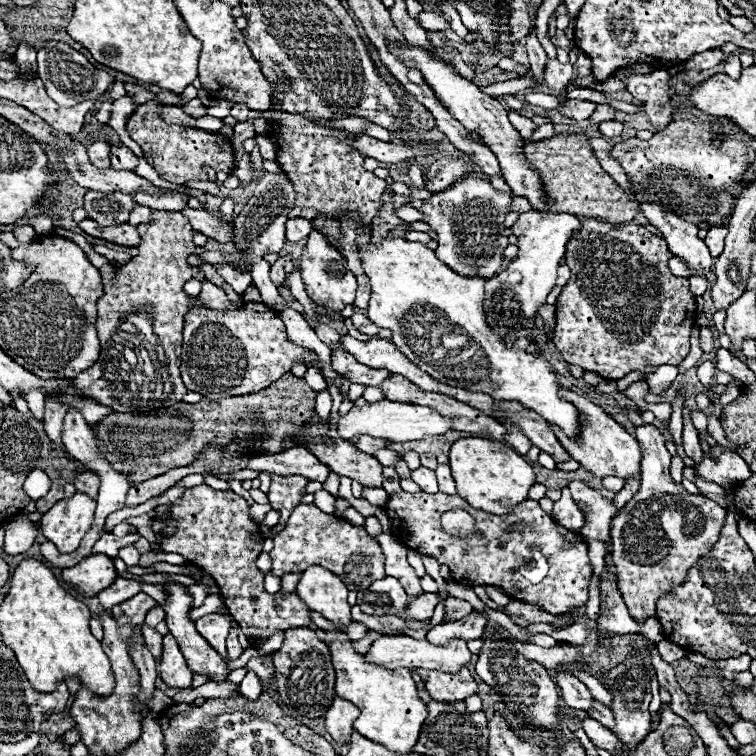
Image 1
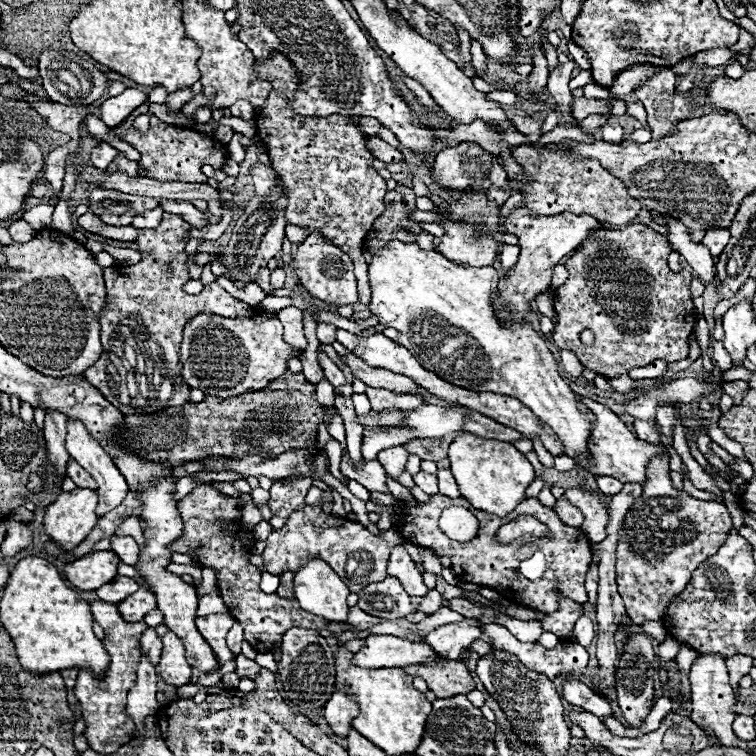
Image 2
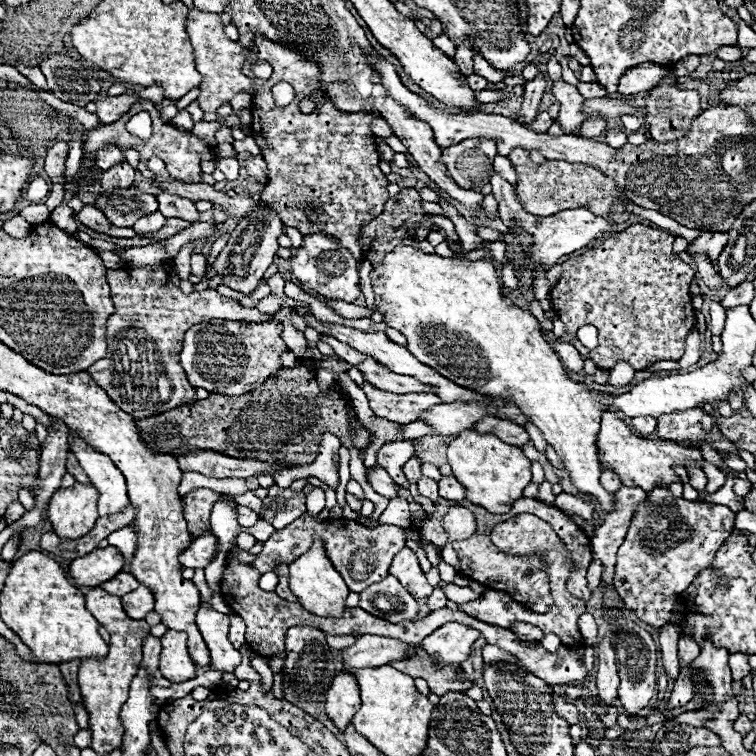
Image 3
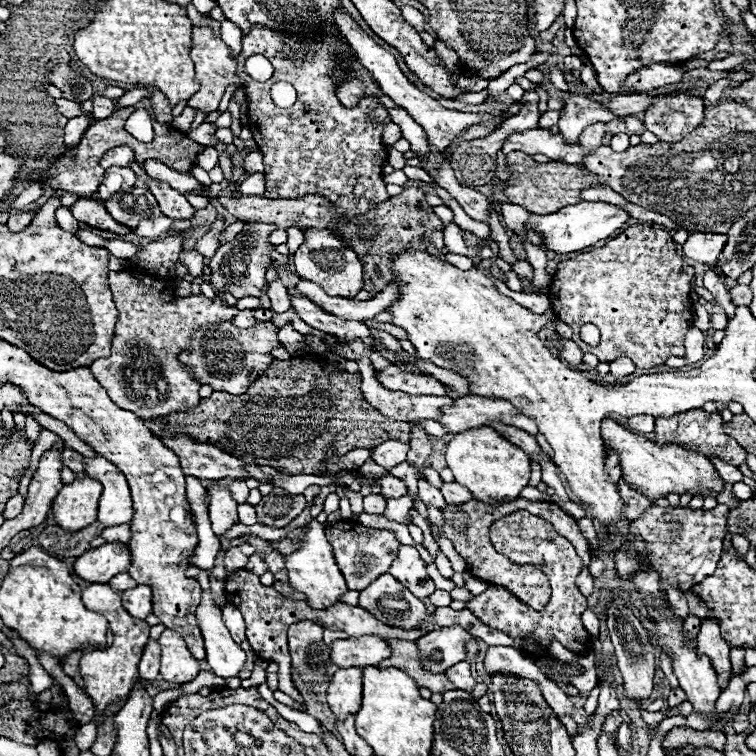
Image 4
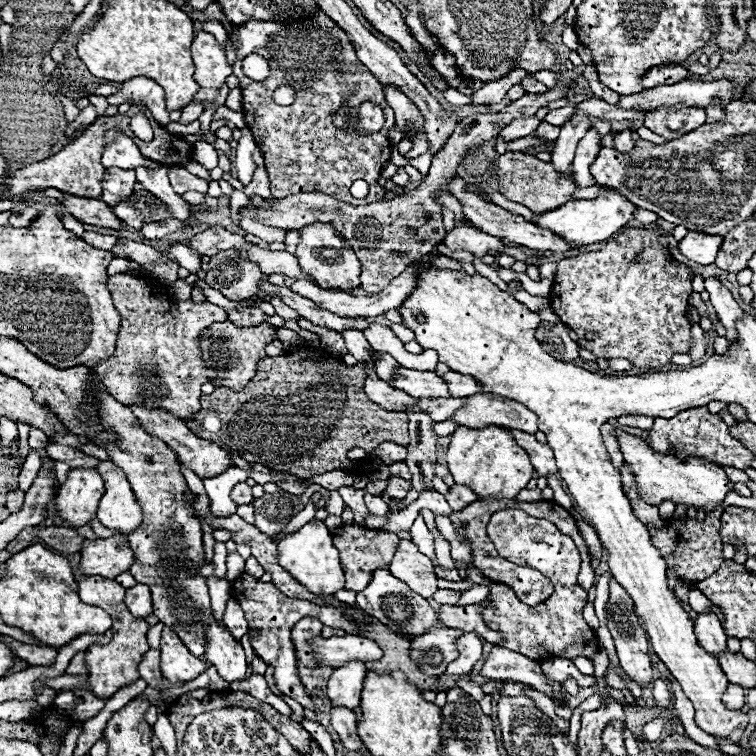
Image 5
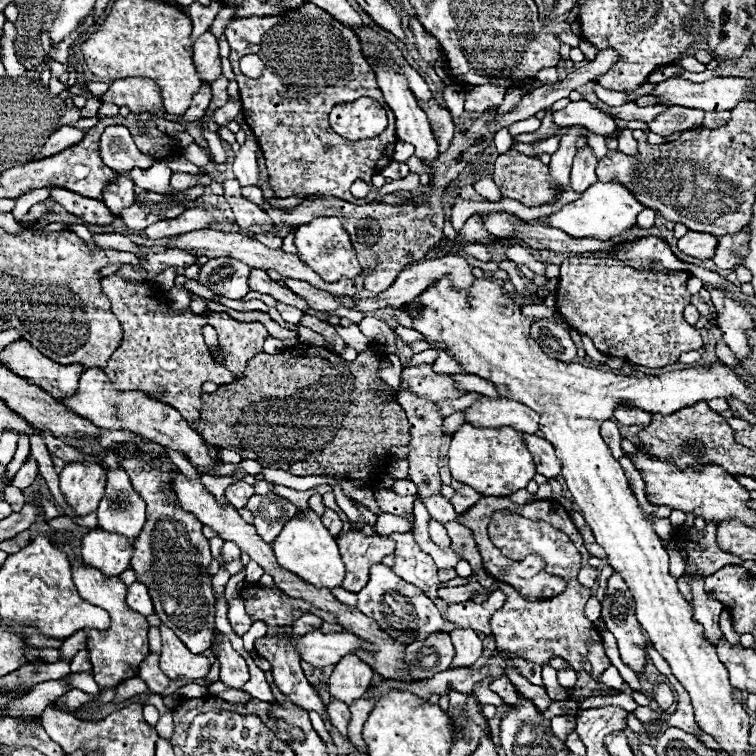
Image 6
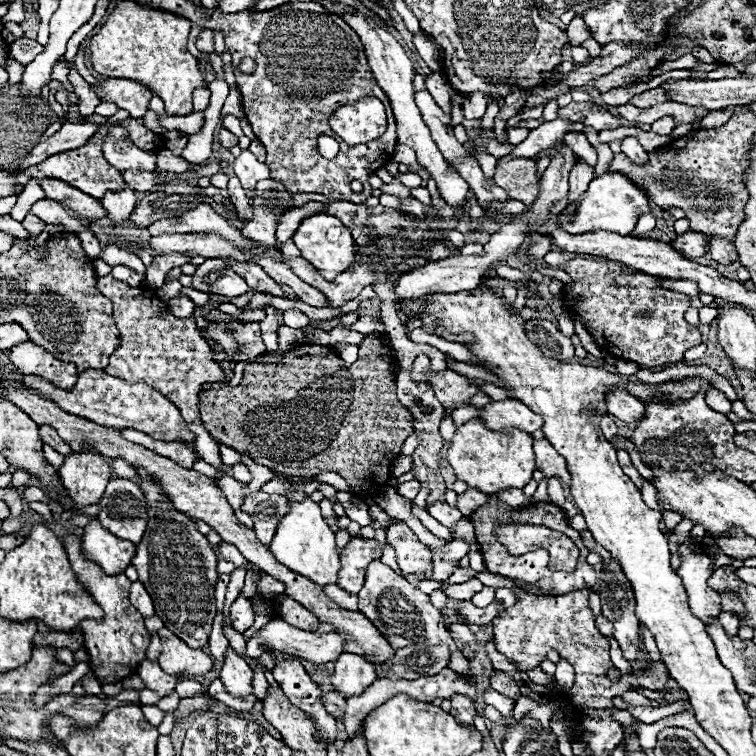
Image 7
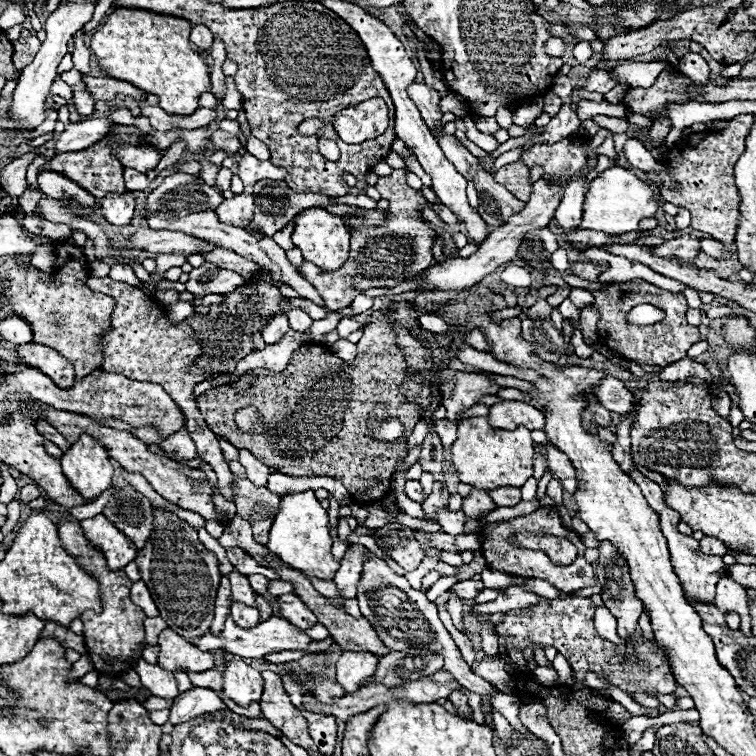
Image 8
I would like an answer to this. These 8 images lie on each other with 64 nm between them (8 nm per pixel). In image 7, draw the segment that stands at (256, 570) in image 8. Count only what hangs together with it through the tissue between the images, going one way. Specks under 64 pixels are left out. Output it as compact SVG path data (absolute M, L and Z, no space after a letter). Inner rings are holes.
M227 542L220 544L220 550L217 557L218 559L222 558L232 562L237 568L244 567L246 570L255 568L251 562L245 559L236 546Z

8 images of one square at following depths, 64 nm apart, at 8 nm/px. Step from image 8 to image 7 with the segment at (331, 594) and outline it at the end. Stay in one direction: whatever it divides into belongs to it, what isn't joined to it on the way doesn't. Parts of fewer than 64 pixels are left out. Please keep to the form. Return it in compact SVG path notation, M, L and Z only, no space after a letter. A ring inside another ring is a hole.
M326 584L326 586L320 586L322 590L326 590L326 594L332 594L334 596L334 602L338 602L342 608L348 608L352 612L358 610L356 606L356 596L352 594L346 594L342 588L338 588L336 584Z

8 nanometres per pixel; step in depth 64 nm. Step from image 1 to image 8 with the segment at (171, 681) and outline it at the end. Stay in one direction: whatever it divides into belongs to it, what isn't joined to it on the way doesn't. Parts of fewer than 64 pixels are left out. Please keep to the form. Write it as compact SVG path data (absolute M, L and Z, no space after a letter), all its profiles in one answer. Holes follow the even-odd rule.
M164 630L158 640L160 656L158 666L162 666L168 672L176 670L210 670L214 668L214 654L202 652L194 644L186 642L180 634L174 634L172 630Z

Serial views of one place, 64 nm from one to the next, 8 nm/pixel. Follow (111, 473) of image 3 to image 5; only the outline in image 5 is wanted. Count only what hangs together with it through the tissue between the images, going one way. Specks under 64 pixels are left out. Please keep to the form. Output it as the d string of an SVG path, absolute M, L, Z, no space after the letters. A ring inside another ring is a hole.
M100 462L96 468L104 476L104 484L106 484L106 492L100 500L96 514L98 520L106 528L132 534L142 522L142 508L126 480L126 474L112 462ZM114 468L116 468L114 476L106 476Z

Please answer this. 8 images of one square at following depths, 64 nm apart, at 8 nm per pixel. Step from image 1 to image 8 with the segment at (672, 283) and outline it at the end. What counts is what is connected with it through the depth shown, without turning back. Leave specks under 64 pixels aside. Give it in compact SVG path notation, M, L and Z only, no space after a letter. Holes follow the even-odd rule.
M574 262L572 264L572 274L574 276L580 276L580 278L586 278L586 280L598 280L598 276L604 272L606 268L602 266L594 266L590 262ZM630 280L630 282L616 282L616 284L606 284L602 290L594 292L596 308L600 312L600 322L598 322L598 336L604 346L610 350L622 354L628 360L638 362L640 366L668 366L672 362L678 362L686 358L688 348L700 340L700 332L696 326L690 326L684 318L688 304L684 294L674 294L662 288L656 288L654 284L646 280ZM638 304L654 304L660 310L666 312L666 318L662 322L656 322L654 326L632 326L626 320L626 314L638 306Z

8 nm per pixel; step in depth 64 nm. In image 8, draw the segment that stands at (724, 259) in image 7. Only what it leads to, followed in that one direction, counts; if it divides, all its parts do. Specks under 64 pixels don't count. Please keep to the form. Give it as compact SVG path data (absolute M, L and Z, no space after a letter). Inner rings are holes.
M700 238L700 248L702 248L702 252L706 252L708 256L714 256L714 258L728 258L730 256L730 252L726 252L724 246L714 238Z

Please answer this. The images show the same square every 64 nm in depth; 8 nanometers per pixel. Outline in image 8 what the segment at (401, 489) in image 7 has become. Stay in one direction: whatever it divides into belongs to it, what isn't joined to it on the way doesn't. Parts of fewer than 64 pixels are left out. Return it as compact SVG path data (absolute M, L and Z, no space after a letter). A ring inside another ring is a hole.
M408 480L408 482L406 482L406 494L408 494L410 500L420 502L420 504L426 500L424 490L422 490L422 484L420 484L418 480Z

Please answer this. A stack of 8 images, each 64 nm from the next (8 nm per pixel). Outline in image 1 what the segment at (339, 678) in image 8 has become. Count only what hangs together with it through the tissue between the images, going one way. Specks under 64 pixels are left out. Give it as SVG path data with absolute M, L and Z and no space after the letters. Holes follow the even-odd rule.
M336 696L334 702L332 702L332 706L330 706L330 710L324 716L326 718L326 730L328 730L328 734L334 740L342 742L342 744L350 742L352 722L358 718L358 714L360 714L360 710L352 702L346 702L344 698Z

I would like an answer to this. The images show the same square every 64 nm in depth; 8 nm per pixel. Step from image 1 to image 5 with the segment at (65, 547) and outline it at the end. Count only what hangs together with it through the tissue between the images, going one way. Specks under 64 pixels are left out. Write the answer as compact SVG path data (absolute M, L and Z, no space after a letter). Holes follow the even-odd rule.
M70 468L68 478L60 484L56 496L58 516L72 526L84 526L96 516L102 494L104 482L96 468Z

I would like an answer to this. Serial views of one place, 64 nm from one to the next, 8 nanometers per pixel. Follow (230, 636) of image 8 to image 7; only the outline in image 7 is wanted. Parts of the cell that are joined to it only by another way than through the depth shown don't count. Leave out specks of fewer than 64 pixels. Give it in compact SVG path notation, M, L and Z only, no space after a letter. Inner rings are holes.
M241 567L237 568L230 574L230 582L227 586L227 592L224 603L224 616L226 622L228 622L228 626L232 628L231 621L229 619L230 607L238 595L241 593L242 587L244 585L244 580L246 576L246 570ZM272 618L264 628L260 628L252 638L246 640L246 656L256 660L264 652L276 650L276 652L284 652L284 654L294 654L294 656L304 658L308 662L332 662L332 660L336 660L344 652L342 644L344 644L344 638L340 634L336 634L336 632L328 632L324 636L316 636L312 632L298 630L298 628L290 626L282 618Z

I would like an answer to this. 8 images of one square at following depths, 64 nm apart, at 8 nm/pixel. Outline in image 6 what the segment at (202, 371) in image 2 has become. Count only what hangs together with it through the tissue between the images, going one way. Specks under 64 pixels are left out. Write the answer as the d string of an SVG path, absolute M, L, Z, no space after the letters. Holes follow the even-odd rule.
M212 312L206 318L208 324L216 328L224 366L234 374L234 378L242 378L246 362L262 352L264 338L268 336L266 328L260 322L238 322L224 312Z

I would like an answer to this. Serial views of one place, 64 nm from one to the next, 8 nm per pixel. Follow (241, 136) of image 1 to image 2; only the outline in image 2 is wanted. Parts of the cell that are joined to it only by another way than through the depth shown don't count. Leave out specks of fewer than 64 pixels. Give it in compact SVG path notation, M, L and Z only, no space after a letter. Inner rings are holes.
M234 134L234 138L232 138L232 142L228 144L228 156L232 158L232 160L236 160L236 162L242 162L244 160L244 154L246 154L246 150L242 148L242 144L238 142L238 134Z

